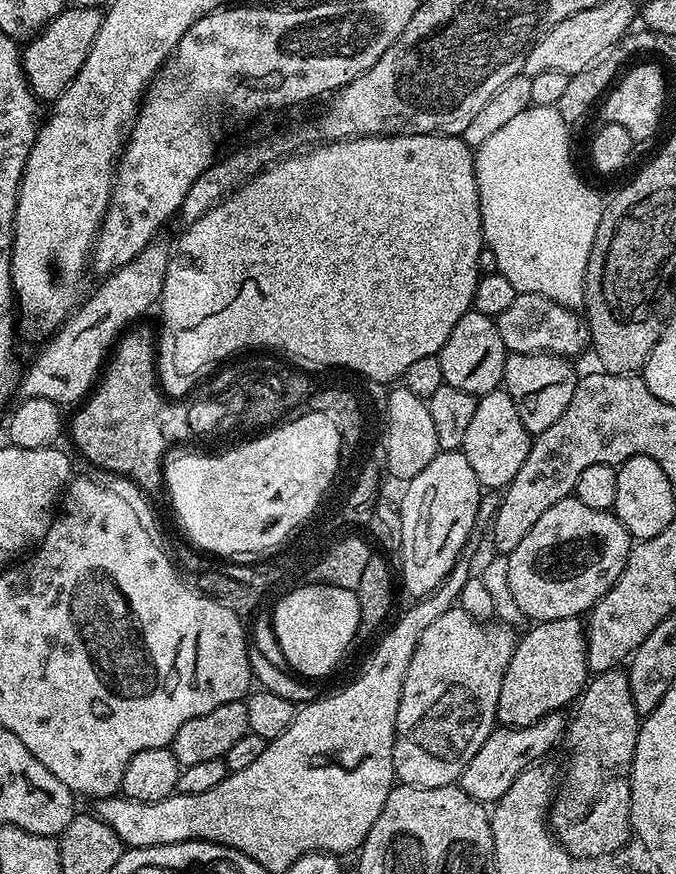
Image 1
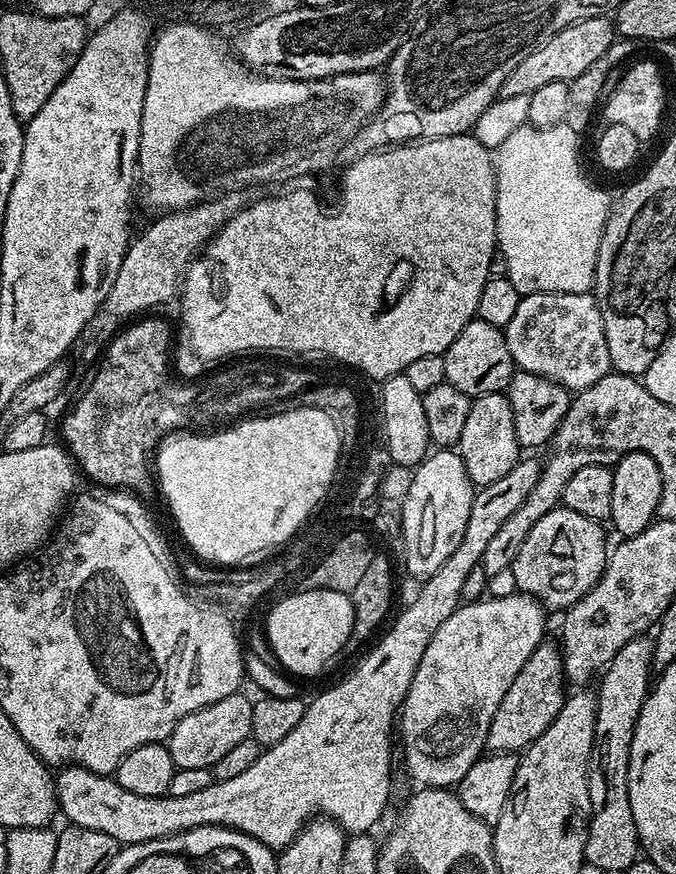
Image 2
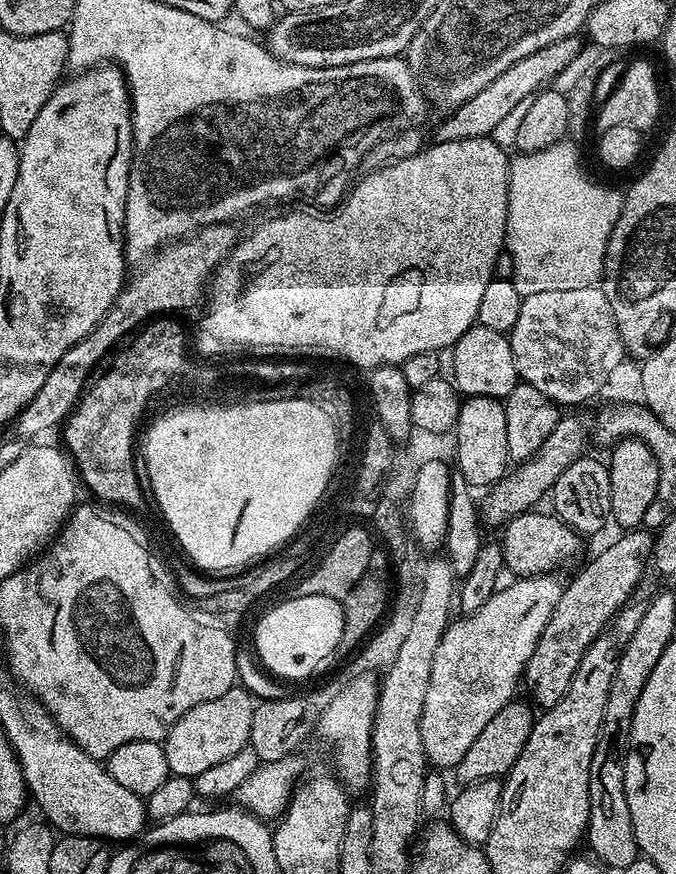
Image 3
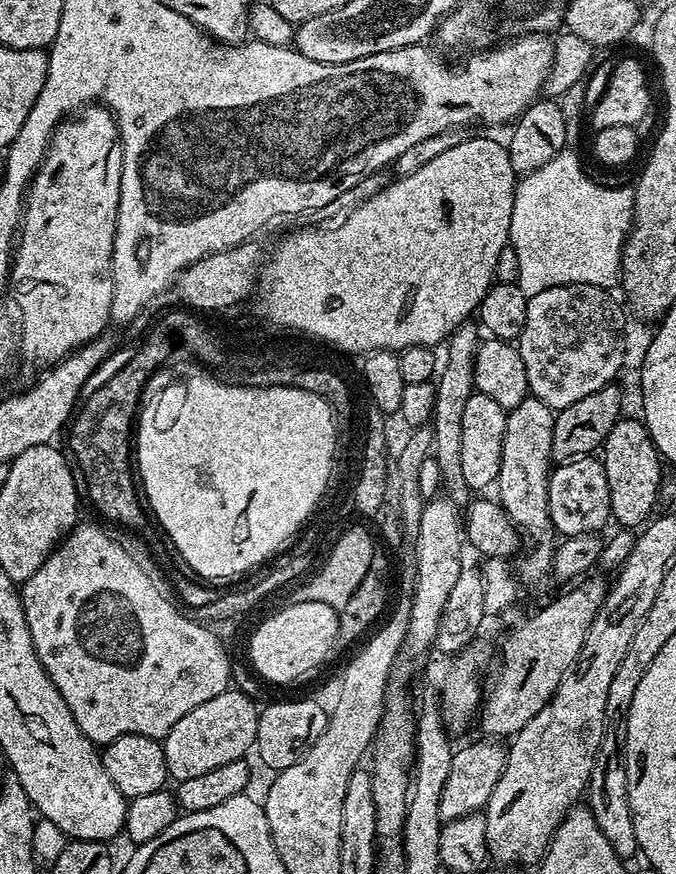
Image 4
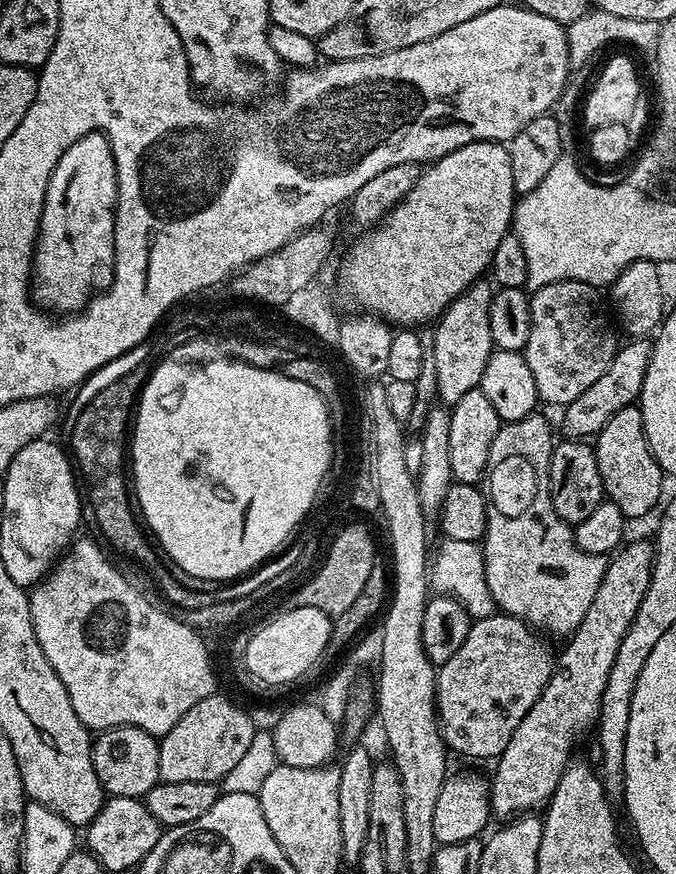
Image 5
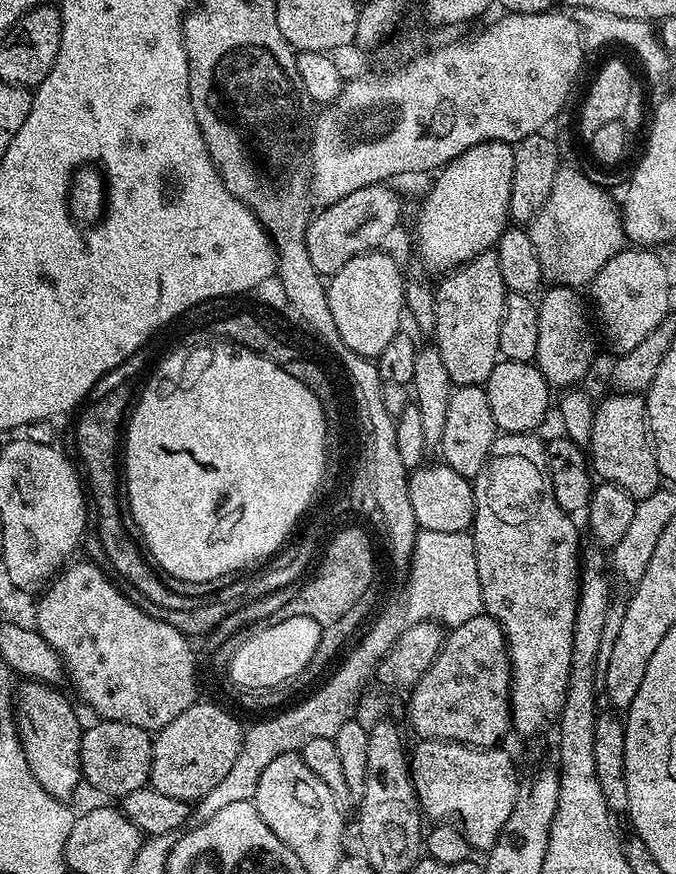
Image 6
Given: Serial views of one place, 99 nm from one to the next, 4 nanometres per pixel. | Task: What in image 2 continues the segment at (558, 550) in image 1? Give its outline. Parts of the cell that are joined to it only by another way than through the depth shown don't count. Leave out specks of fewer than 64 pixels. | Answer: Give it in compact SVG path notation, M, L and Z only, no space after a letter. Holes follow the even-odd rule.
M563 506L552 508L545 516L538 518L538 522L534 522L534 530L526 534L514 558L511 570L517 589L525 596L533 596L545 609L567 610L596 585L598 578L604 573L604 567L608 565L610 543L608 544L607 538L604 537L604 528L605 525L601 521L586 518L586 514L578 514Z

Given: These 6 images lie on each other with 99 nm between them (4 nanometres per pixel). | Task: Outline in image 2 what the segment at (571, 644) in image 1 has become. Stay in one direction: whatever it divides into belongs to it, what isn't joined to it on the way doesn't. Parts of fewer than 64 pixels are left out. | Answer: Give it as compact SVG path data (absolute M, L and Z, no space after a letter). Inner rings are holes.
M541 642L530 658L526 658L526 666L522 666L522 670L518 670L518 678L510 682L506 698L498 702L498 710L494 710L494 718L490 718L490 730L484 739L489 753L519 753L533 744L544 733L546 726L554 722L554 718L558 718L558 710L562 710L566 699L564 656L559 643L548 643Z

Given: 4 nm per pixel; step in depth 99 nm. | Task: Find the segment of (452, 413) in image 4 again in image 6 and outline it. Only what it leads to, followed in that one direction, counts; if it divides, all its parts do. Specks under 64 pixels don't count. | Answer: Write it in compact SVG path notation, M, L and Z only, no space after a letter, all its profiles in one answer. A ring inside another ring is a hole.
M495 251L478 254L473 260L467 260L458 268L453 268L440 285L436 284L436 329L434 346L442 354L442 363L446 374L450 374L453 385L465 388L471 384L487 385L490 370L501 359L498 334L502 330L502 310L506 306L509 290L502 282L502 270L498 270L498 258Z

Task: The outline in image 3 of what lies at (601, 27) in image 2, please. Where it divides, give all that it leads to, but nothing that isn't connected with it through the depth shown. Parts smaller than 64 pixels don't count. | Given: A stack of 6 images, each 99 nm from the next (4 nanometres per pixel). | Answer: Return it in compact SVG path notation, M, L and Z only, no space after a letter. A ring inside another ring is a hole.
M567 36L550 46L542 46L534 54L530 54L526 58L514 62L514 66L502 70L502 74L498 74L498 78L494 78L494 82L490 82L490 86L486 86L486 90L474 94L474 98L462 102L462 106L451 109L445 115L448 117L436 128L435 143L458 142L479 136L491 137L494 126L498 126L498 122L502 122L502 118L506 118L506 114L510 114L510 110L514 110L514 106L518 106L518 102L531 100L537 92L545 86L551 85L548 83L579 54L578 41L576 36Z

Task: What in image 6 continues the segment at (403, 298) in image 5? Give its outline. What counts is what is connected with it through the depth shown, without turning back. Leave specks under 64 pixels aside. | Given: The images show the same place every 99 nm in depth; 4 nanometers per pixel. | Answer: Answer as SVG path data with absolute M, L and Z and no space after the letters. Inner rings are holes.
M500 140L466 150L435 173L436 181L420 208L414 227L414 248L432 268L458 268L478 254L495 249L498 238L509 227L510 186L514 170L513 145Z

